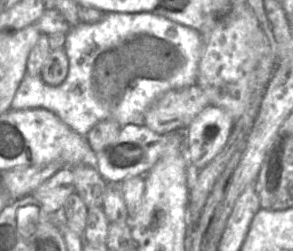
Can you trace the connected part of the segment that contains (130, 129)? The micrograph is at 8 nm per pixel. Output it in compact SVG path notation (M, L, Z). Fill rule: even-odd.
M144 124L126 125L108 147L96 154L98 171L108 183L121 183L127 178L145 175L165 153L168 139L168 133L156 133Z

